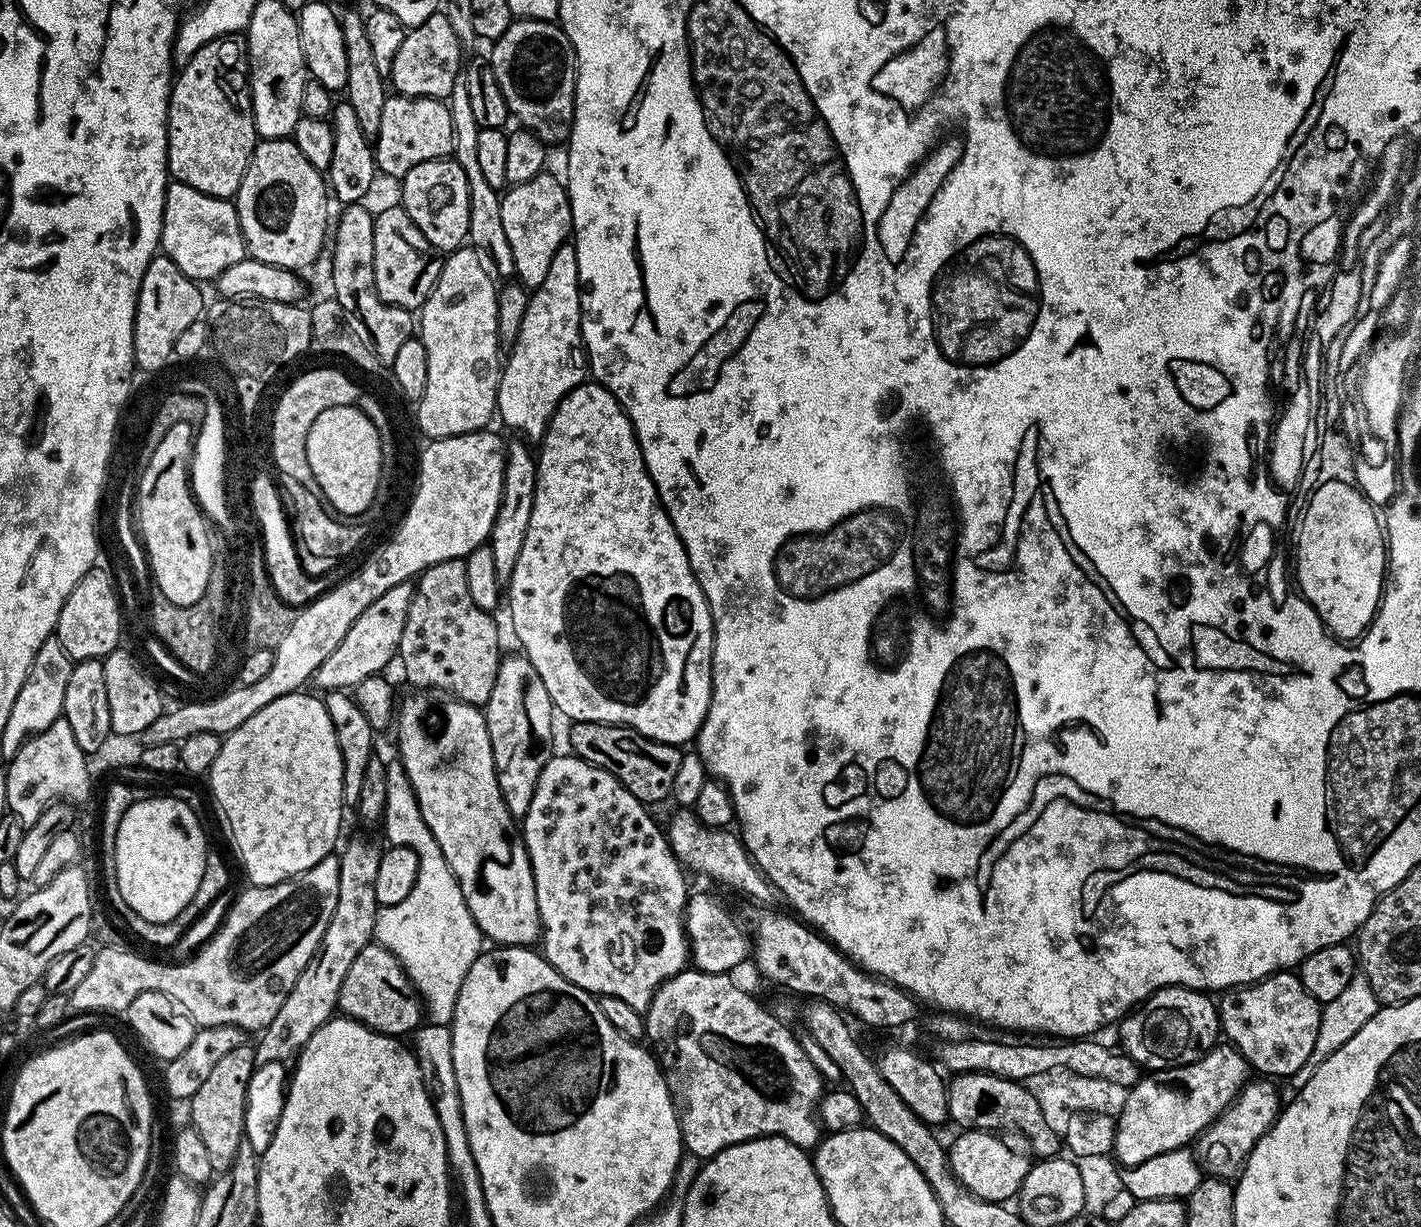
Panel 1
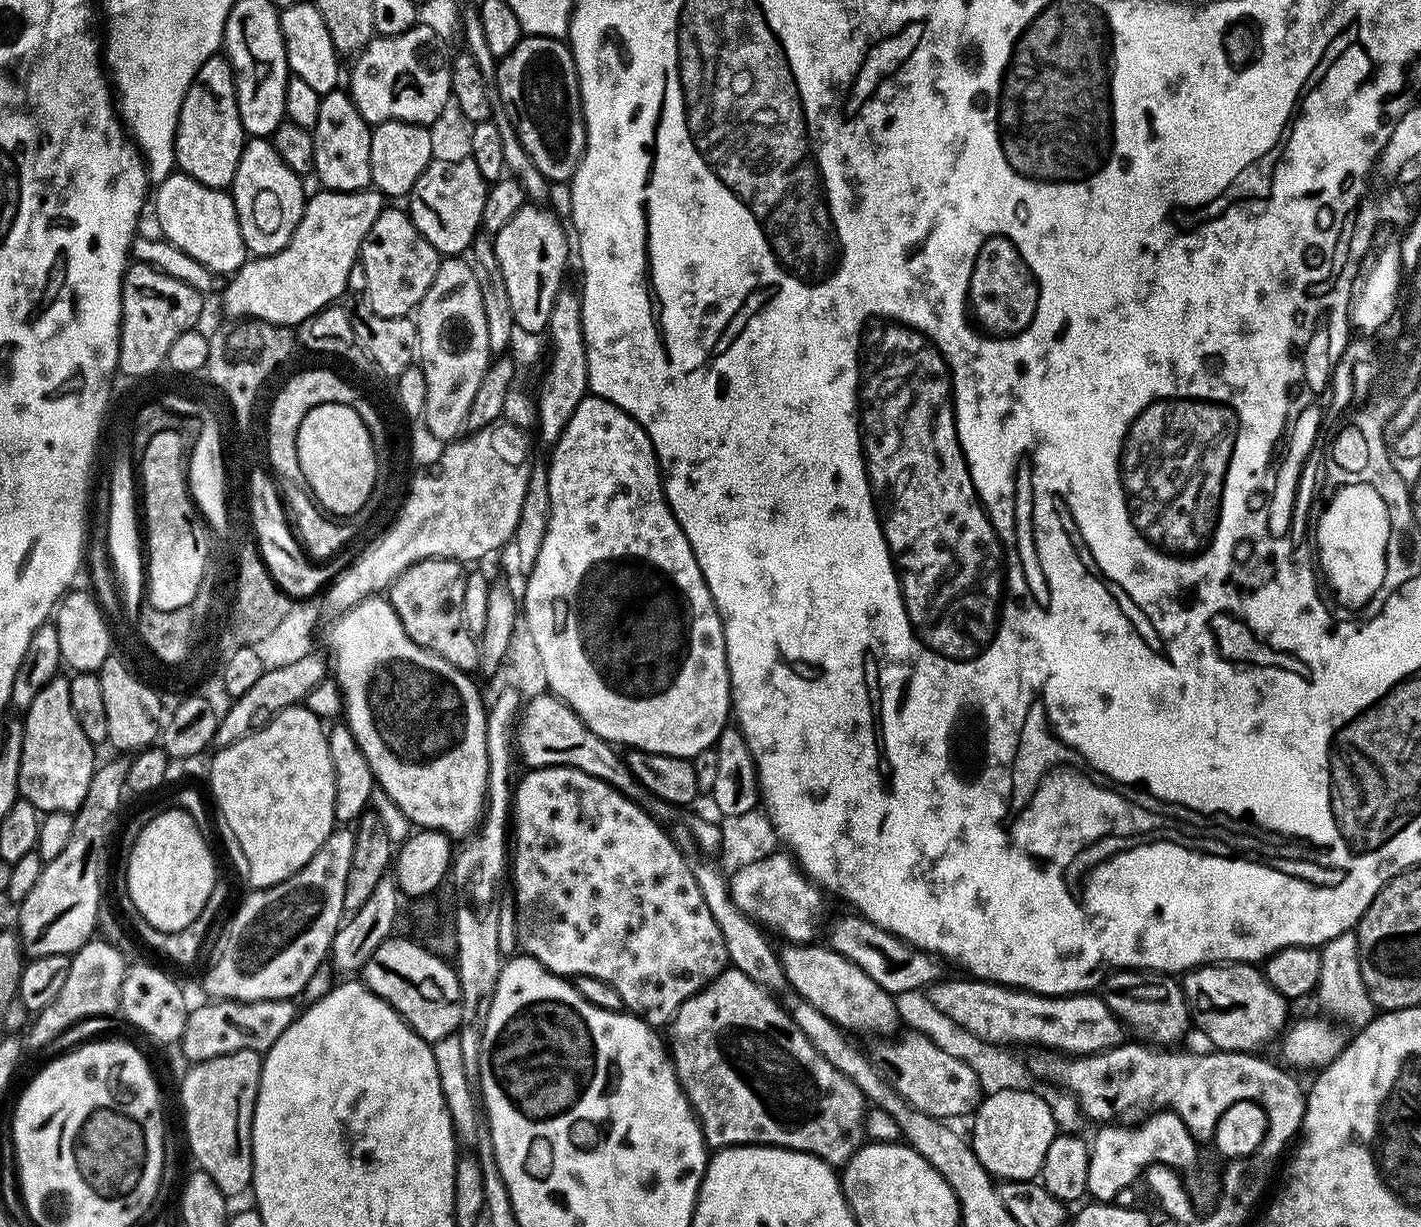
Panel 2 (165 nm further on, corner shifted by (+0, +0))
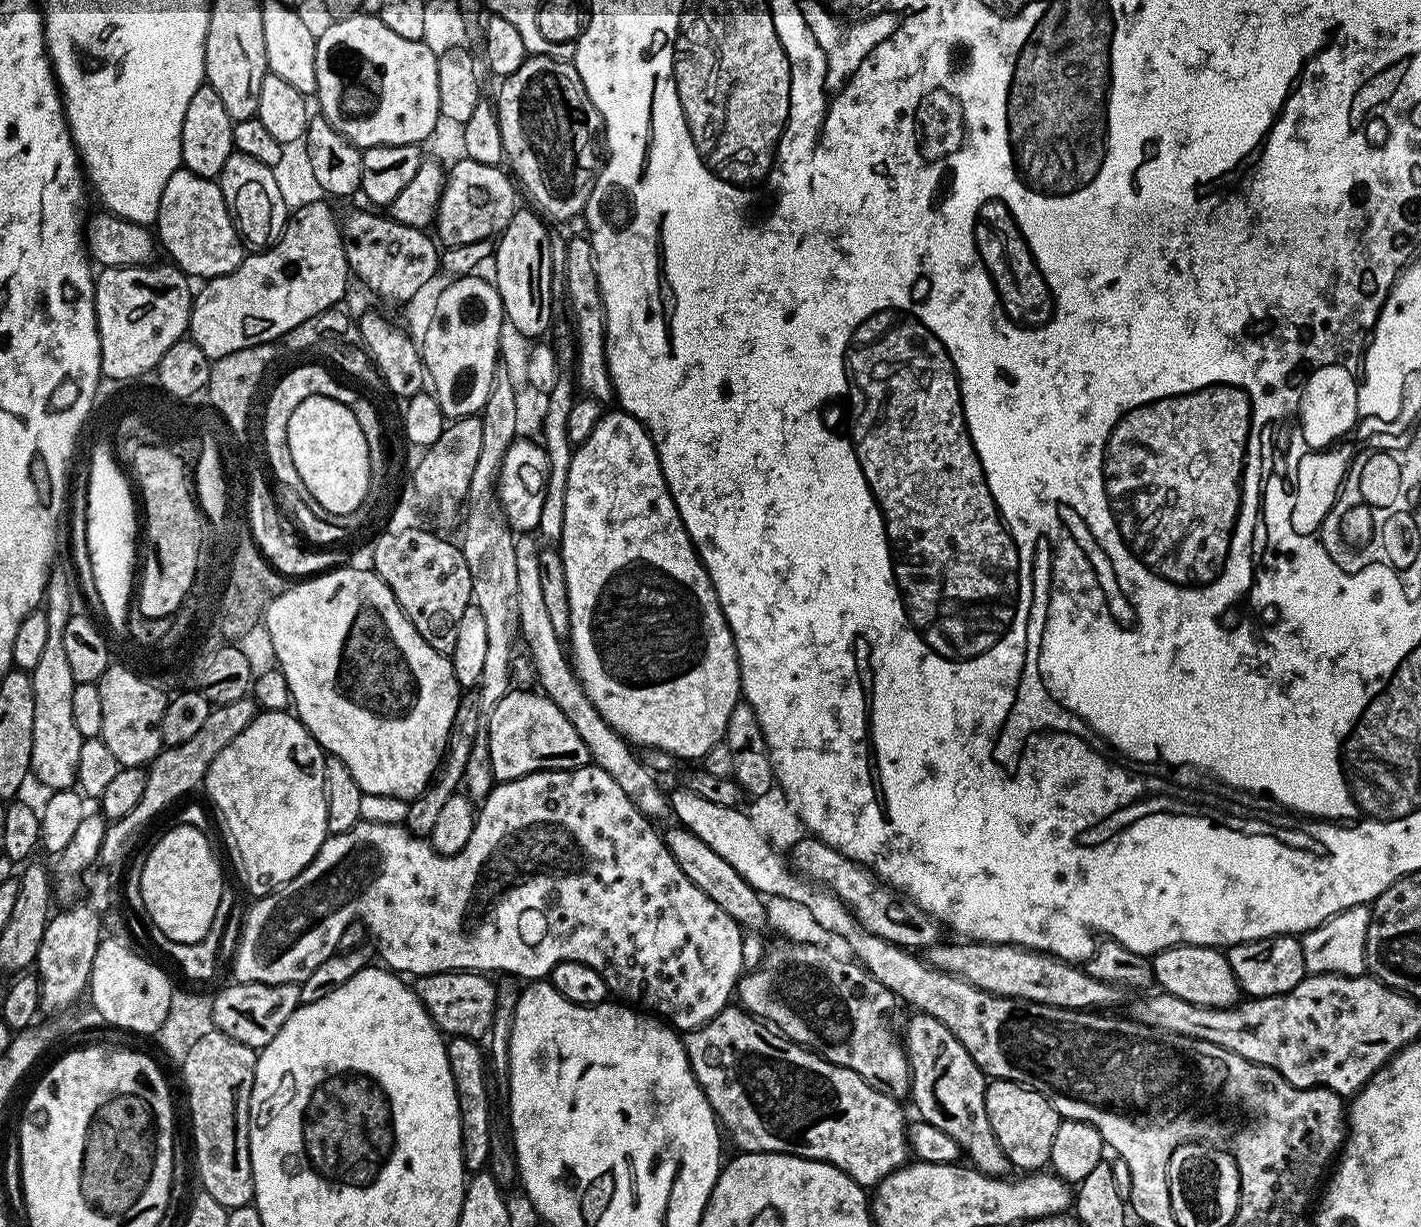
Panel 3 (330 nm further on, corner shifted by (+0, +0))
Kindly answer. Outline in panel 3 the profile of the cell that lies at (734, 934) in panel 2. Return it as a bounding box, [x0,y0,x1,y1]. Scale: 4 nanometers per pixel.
[514,533,671,820]

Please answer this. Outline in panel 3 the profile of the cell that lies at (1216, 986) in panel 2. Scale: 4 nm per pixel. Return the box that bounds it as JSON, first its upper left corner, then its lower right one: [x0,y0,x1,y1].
[1151,944,1241,1008]

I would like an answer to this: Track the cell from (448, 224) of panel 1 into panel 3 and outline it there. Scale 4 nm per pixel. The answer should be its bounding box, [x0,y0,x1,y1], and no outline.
[434,158,518,248]

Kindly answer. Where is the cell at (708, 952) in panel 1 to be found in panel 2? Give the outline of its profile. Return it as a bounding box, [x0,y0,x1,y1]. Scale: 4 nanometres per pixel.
[728,851,825,944]

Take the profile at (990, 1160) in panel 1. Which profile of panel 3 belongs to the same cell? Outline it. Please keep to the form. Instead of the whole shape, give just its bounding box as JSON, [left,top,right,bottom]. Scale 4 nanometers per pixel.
[986,1080,1062,1174]

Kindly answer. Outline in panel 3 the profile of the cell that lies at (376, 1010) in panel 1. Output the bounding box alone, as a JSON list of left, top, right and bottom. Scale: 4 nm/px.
[414,970,496,1041]

